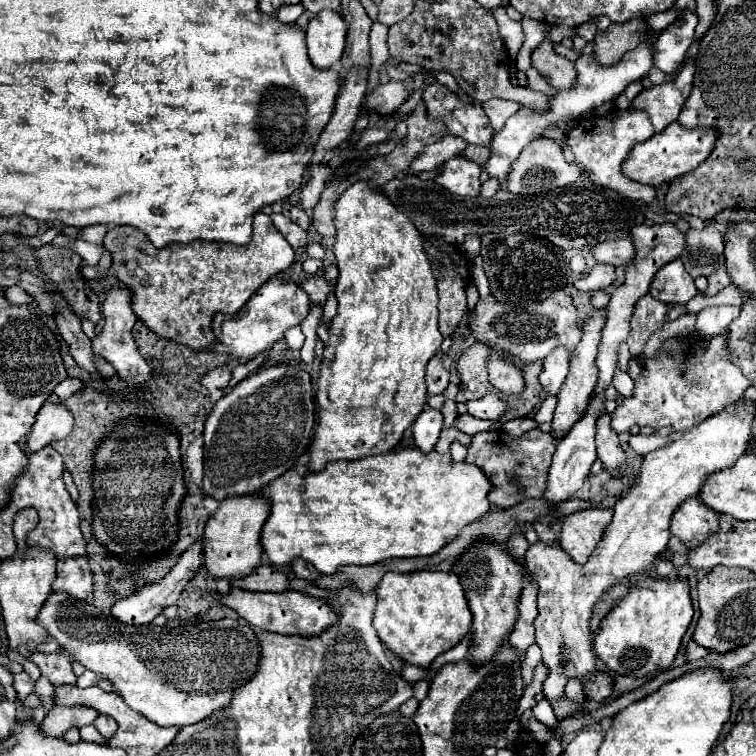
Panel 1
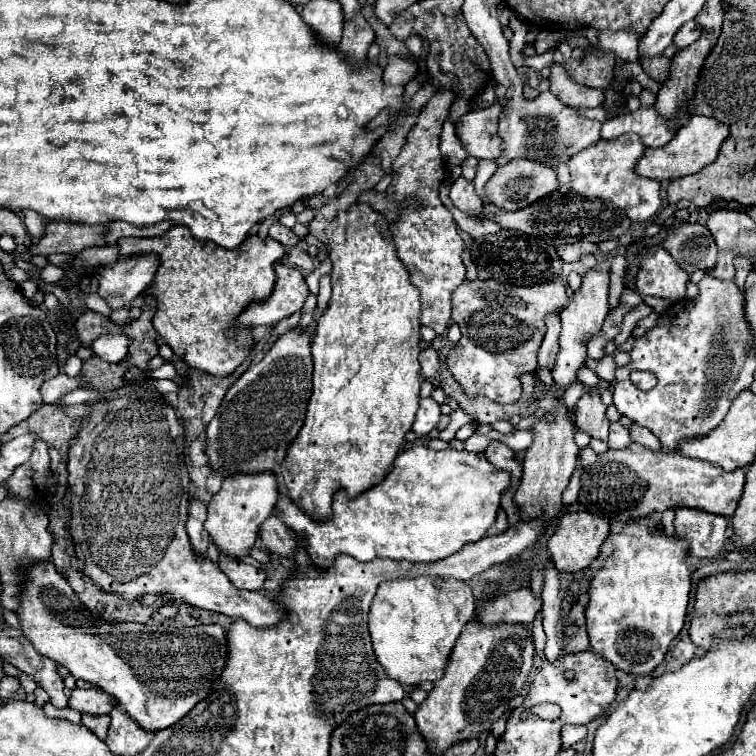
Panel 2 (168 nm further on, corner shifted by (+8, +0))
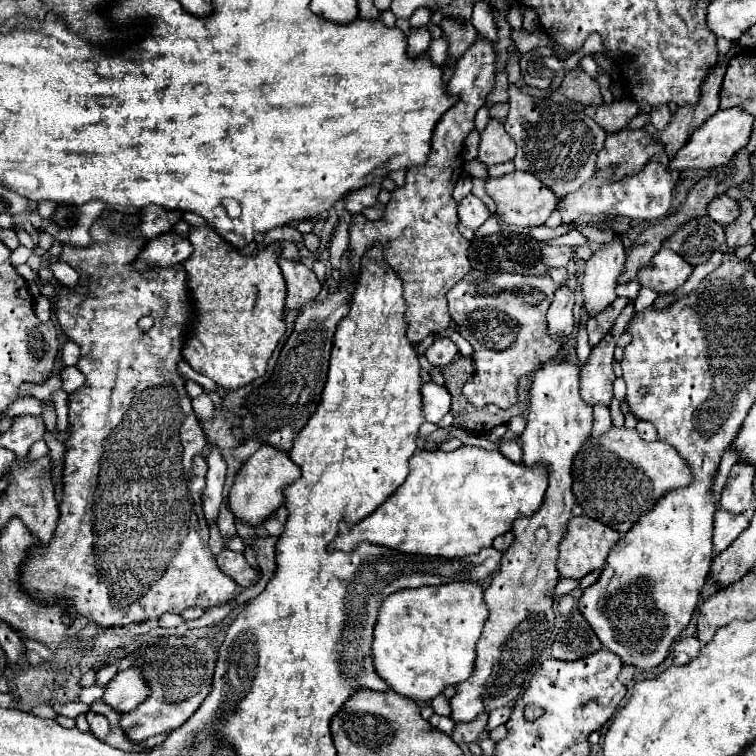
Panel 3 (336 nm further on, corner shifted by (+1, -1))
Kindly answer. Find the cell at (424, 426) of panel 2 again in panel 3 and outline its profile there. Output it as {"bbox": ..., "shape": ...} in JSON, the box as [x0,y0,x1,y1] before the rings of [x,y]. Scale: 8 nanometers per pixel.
{"bbox":[422,381,450,423],"shape":[[[432,381],[422,385],[422,399],[424,399],[424,417],[430,423],[438,423],[450,411],[448,391]]]}

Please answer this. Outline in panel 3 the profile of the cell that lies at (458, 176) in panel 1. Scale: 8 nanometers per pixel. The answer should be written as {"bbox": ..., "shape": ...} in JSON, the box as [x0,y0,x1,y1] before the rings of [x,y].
{"bbox":[458,193,490,231],"shape":[[[470,193],[458,203],[458,217],[466,227],[476,231],[490,217],[490,211],[478,197]]]}

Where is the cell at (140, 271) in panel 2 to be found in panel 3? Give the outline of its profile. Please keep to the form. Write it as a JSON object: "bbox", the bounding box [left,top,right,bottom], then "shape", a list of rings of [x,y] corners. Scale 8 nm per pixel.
{"bbox":[134,233,192,269],"shape":[[[172,233],[154,237],[146,243],[142,253],[134,259],[134,269],[156,269],[178,265],[188,259],[192,253],[192,245],[186,237],[178,237]]]}

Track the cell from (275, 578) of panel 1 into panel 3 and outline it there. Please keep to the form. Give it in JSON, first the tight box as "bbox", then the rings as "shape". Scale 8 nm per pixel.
{"bbox":[216,549,260,587],"shape":[[[224,549],[218,557],[216,557],[216,563],[218,567],[230,575],[240,587],[252,587],[258,579],[260,579],[260,573],[248,565],[248,561],[244,559],[242,553],[234,553],[230,549]]]}

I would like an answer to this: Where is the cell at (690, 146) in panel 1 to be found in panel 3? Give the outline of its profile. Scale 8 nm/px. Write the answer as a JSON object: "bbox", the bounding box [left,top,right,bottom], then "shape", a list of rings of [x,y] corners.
{"bbox":[668,107,754,171],"shape":[[[738,107],[718,111],[690,135],[686,145],[670,159],[668,169],[672,169],[672,171],[698,171],[698,169],[706,171],[706,169],[726,165],[730,161],[730,157],[748,143],[750,133],[752,133],[752,123],[754,123],[754,117]]]}

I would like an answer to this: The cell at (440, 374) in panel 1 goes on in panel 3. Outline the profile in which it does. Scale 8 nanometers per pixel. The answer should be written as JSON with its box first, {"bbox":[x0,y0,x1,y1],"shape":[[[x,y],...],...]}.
{"bbox":[426,339,458,367],"shape":[[[436,339],[428,349],[426,349],[426,359],[434,365],[434,367],[446,367],[448,363],[452,363],[452,359],[458,355],[458,347],[448,339]]]}

